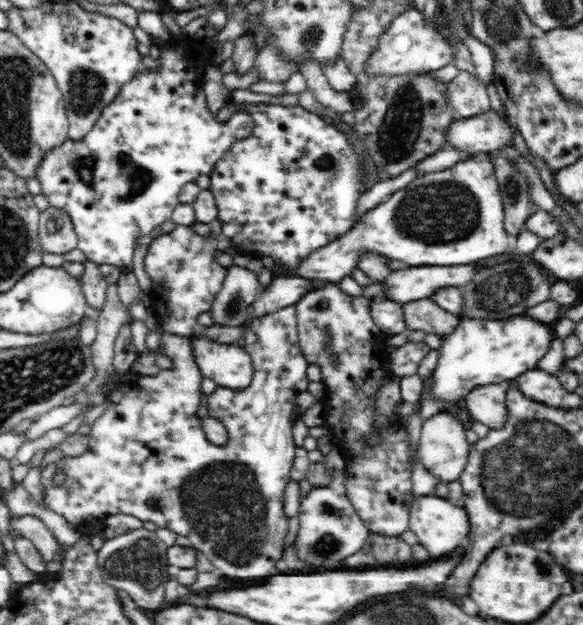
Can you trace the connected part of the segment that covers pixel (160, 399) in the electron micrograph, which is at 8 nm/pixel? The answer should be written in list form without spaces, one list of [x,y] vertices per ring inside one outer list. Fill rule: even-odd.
[[[289,306],[273,314],[267,314],[255,317],[252,324],[245,330],[243,339],[245,339],[245,350],[251,355],[252,365],[254,366],[254,375],[251,384],[244,388],[244,390],[229,390],[217,386],[214,392],[209,395],[208,409],[209,417],[217,418],[223,422],[223,425],[227,427],[227,433],[229,433],[229,440],[225,446],[215,446],[209,442],[202,427],[202,418],[197,414],[199,406],[201,406],[202,396],[202,374],[195,362],[195,355],[193,354],[190,338],[171,335],[164,332],[161,336],[159,349],[161,354],[168,356],[173,367],[170,369],[163,369],[157,372],[155,376],[141,376],[140,379],[130,385],[121,385],[115,392],[107,393],[107,398],[110,401],[107,411],[101,415],[91,425],[91,432],[89,434],[88,449],[79,456],[75,457],[63,457],[54,463],[47,464],[45,468],[41,470],[41,486],[44,490],[44,504],[57,514],[64,516],[65,520],[71,524],[78,526],[85,524],[85,522],[93,522],[93,520],[99,520],[103,522],[108,516],[114,514],[129,514],[142,520],[143,522],[154,522],[159,528],[169,528],[181,534],[181,536],[187,536],[191,541],[194,549],[201,550],[203,554],[209,560],[211,564],[221,570],[221,574],[225,576],[231,576],[231,578],[265,578],[265,576],[273,576],[273,574],[279,574],[279,570],[275,568],[275,562],[282,557],[285,546],[285,536],[289,532],[289,522],[287,515],[285,515],[285,505],[283,504],[285,488],[291,481],[290,470],[292,462],[295,456],[295,449],[297,446],[292,440],[293,434],[299,430],[298,425],[298,411],[295,398],[299,392],[307,391],[307,385],[310,380],[307,378],[307,367],[310,365],[303,356],[303,353],[299,348],[299,336],[297,331],[296,322],[296,309],[294,306]],[[61,470],[65,474],[64,485],[57,486],[53,482],[53,476],[55,472]]]

